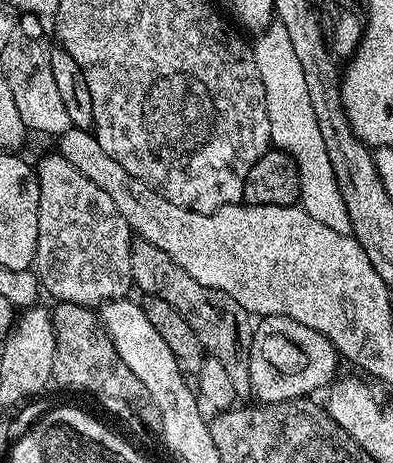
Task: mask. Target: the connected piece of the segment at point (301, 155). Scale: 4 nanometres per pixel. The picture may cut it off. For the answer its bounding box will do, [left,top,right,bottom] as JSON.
[252,20,351,231]

